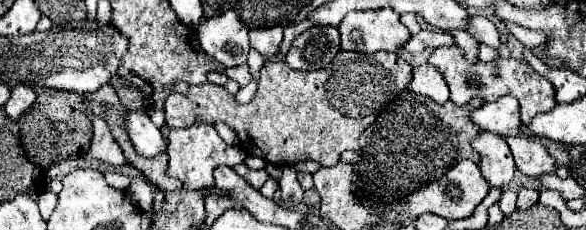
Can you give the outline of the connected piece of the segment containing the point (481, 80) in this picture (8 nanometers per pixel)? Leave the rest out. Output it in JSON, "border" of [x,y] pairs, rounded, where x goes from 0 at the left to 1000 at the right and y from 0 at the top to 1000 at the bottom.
{"border":[[[773,200],[773,209],[742,209],[739,235],[729,252],[729,270],[756,322],[770,391],[766,435],[780,461],[797,452],[811,417],[828,426],[834,443],[855,417],[879,417],[889,452],[889,539],[896,539],[896,530],[906,530],[910,504],[916,504],[920,487],[940,478],[951,452],[944,426],[944,374],[937,374],[937,348],[920,330],[903,278],[879,252],[852,252],[848,270],[834,270],[834,278],[828,270],[800,278],[790,252],[790,217]]]}

